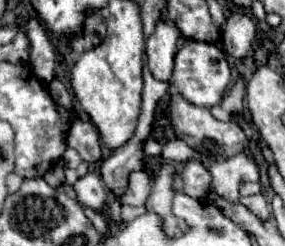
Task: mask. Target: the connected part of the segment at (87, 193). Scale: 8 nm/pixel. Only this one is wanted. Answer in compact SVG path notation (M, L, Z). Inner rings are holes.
M88 171L72 187L76 191L78 203L82 203L84 207L90 207L94 211L100 211L104 207L104 203L106 203L106 187L104 187L98 171Z

